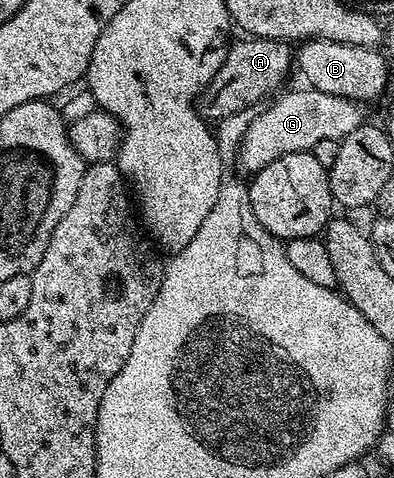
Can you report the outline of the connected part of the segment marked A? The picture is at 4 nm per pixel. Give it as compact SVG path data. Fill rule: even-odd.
M251 36L241 39L241 42L233 41L229 45L226 60L222 60L222 68L218 68L210 84L199 96L198 109L206 120L219 120L259 107L265 99L277 93L276 88L283 84L284 77L294 70L294 50L289 43Z

